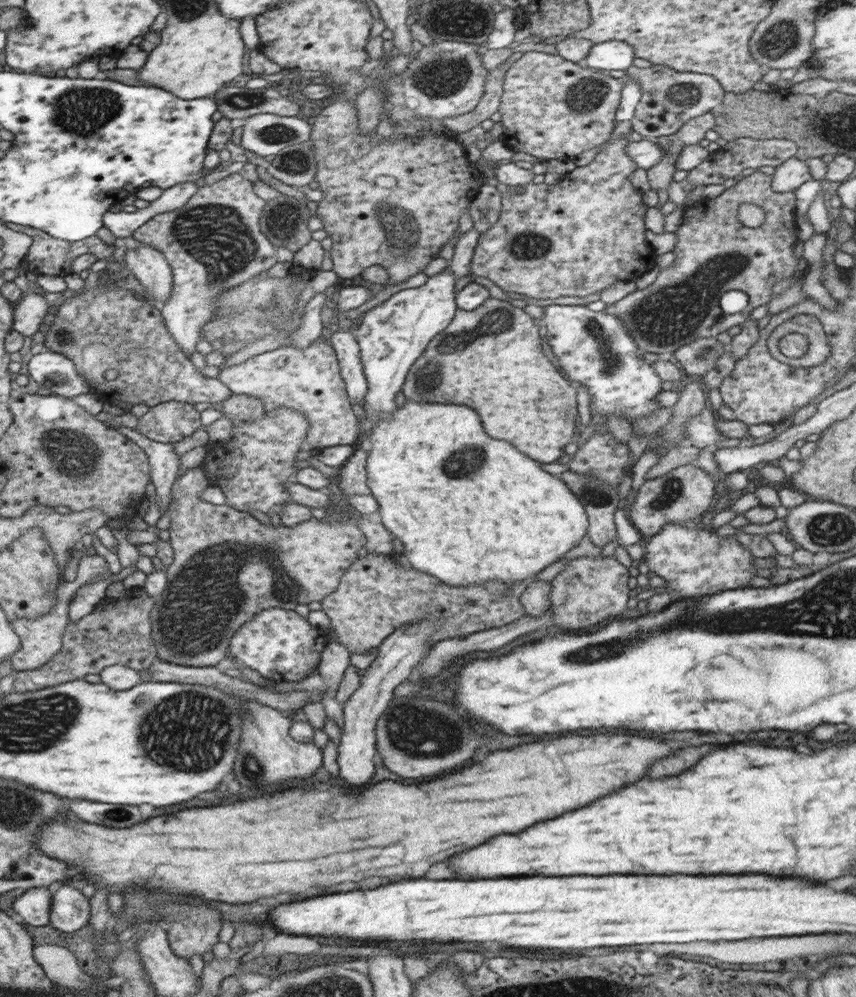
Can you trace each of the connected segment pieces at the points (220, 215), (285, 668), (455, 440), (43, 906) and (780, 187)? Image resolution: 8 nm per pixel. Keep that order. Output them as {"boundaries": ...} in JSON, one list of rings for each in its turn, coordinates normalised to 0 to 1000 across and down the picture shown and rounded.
{"boundaries":[[[[272,173],[246,186],[235,184],[217,205],[203,208],[199,213],[183,215],[154,235],[159,241],[187,251],[201,269],[201,293],[187,310],[197,333],[221,360],[229,351],[238,325],[250,317],[255,309],[255,297],[269,289],[285,285],[287,281],[301,277],[324,264],[322,247],[304,231],[304,214],[308,206],[311,202],[299,196],[296,184],[280,174]]],[[[313,610],[313,612],[299,616],[297,621],[290,622],[286,626],[290,628],[282,629],[280,633],[276,634],[268,648],[269,656],[273,658],[273,669],[269,675],[277,677],[279,676],[275,674],[275,667],[280,666],[280,668],[300,672],[307,679],[317,683],[353,684],[355,680],[360,680],[361,677],[369,674],[376,654],[386,644],[384,637],[377,630],[364,628],[357,620],[353,620],[350,616],[341,612]]],[[[475,401],[470,407],[464,407],[459,417],[458,422],[442,422],[432,437],[428,439],[430,460],[428,460],[426,471],[433,496],[442,503],[445,525],[461,540],[470,543],[471,558],[484,571],[500,575],[526,588],[549,587],[551,585],[568,586],[568,583],[586,583],[589,586],[619,584],[627,581],[626,578],[632,572],[654,562],[657,556],[661,556],[667,550],[675,547],[686,536],[688,522],[680,502],[668,495],[659,482],[652,481],[643,473],[633,471],[626,461],[605,453],[598,445],[593,445],[589,441],[572,439],[563,429],[561,417],[551,409],[540,407],[540,405],[512,405],[512,403]]],[[[54,890],[32,892],[19,900],[14,909],[21,919],[37,930],[54,929],[58,925],[58,908],[61,896]]],[[[925,157],[905,169],[901,177],[901,189],[904,193],[923,193],[944,183],[949,176],[938,158]]]]}

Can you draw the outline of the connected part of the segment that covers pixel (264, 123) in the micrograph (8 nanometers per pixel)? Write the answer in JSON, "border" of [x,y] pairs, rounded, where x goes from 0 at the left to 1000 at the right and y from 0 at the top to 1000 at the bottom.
{"border":[[[299,114],[286,119],[280,146],[305,157],[324,155],[363,138],[363,121],[353,118]]]}

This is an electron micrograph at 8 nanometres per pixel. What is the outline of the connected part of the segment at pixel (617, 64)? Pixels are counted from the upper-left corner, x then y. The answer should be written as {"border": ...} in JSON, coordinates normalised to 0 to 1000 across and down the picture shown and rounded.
{"border":[[[710,40],[694,43],[682,57],[683,66],[696,71],[731,70],[743,56],[741,48],[734,42]]]}

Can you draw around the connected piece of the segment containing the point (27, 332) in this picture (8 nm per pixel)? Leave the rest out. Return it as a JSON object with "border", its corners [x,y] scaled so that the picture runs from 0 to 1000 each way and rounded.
{"border":[[[35,291],[27,293],[19,303],[18,333],[27,337],[37,337],[44,332],[58,306],[48,296]]]}

